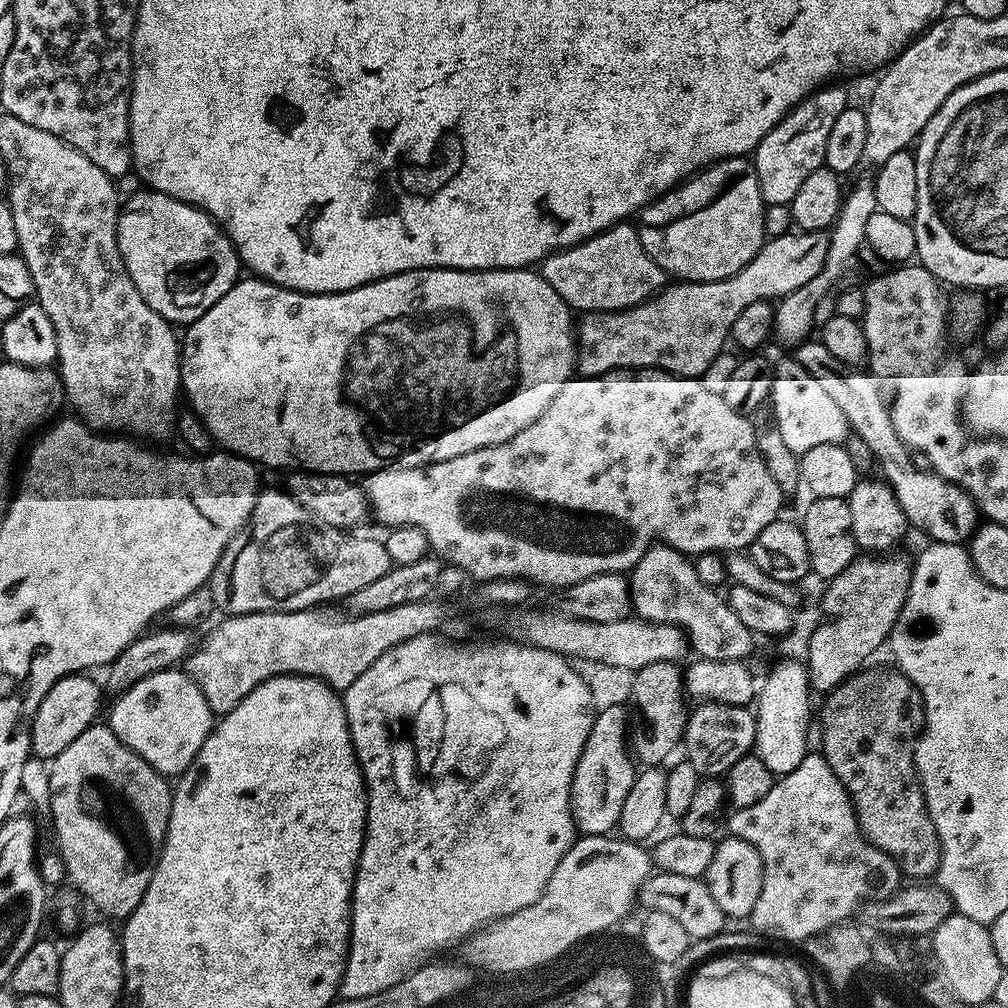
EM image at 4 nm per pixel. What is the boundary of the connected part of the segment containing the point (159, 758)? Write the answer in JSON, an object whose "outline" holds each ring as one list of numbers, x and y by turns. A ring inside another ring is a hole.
{"outline":[[179,667,150,674,113,700,112,713,106,717,112,733,166,778,184,775,214,727,214,713,202,690]]}

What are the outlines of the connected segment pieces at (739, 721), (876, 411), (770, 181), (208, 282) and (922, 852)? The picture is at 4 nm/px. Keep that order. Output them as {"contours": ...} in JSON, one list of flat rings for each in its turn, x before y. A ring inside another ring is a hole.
{"contours":[[[700,702,688,714,688,724,684,728,682,752,685,752,686,762,694,766,701,778,723,777,738,762,738,758,749,755,753,751,756,732,756,717,753,709,739,704,718,704,715,702]],[[809,338,794,348,794,359,802,365,811,376,822,382,822,390,838,402,842,414,848,419,849,429,870,451,876,455,880,463,879,475,884,483,889,484,898,498,898,506,902,506,902,514,906,514,909,525,913,529,924,532,932,542,947,544,964,544,971,541,973,532,981,523,982,515,975,502,954,482,946,482,946,478,937,476,931,470,916,469,912,464,910,449,898,438,892,425,892,414,889,405,880,397,876,384,864,370,849,370,838,362,827,350,819,338]],[[821,86,808,96,803,102,797,104,788,115,784,116,762,142,758,142,754,153,756,177,760,193,765,205,787,204,791,205,794,194,814,170,824,167,826,154,826,141,830,139,830,130,838,114,849,107,850,92,845,88,832,88]],[[142,190,123,201,119,214,116,241,122,254,122,262,134,286,138,286,138,294,142,294,146,306,162,314,162,318,166,318,169,324,193,324,198,318,202,318,202,314,206,314,206,310,210,310,210,306,218,302,218,298,222,298,222,294,229,292,237,280,241,279,242,265,236,245,228,233,202,209,170,198,161,192]],[[872,667,853,672,823,697,824,705,820,708,822,754,826,762,830,762,830,770,838,774,838,782,846,786,860,829,871,844,878,846,886,855,893,856,905,877,932,878,940,867,940,839,924,801,915,762,916,741,924,730,924,703,914,682,910,682,903,672,887,672,884,668]]]}

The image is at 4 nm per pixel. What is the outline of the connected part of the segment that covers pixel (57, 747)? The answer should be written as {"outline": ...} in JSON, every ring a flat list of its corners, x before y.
{"outline":[[72,673,68,676,62,677,58,682,54,684,47,691,47,694,42,698,42,702,39,703,38,713,35,714,35,718,32,720,31,728,31,753,42,760,50,762,54,757,57,757,62,750,66,750,67,746,70,746,74,742,75,738,78,738,79,734,82,734,82,730,86,730,95,720,98,710,100,708,100,700,102,694,96,681,92,680,91,675,85,673]]}

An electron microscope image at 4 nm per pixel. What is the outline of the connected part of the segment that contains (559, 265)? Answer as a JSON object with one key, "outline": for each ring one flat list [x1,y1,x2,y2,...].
{"outline":[[631,223,616,224,613,228,607,228,597,236,591,236,583,240,581,244,575,244,569,248,561,248,558,252,552,252,545,260,541,260,538,271,543,280,550,282,554,290,568,303,569,309,580,314,595,314,598,312,620,312,623,308,633,308,636,304,642,304,651,300,661,288,665,287,666,274,646,254,646,250,640,241,640,233]]}

